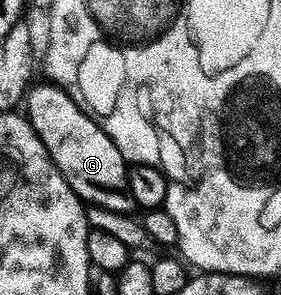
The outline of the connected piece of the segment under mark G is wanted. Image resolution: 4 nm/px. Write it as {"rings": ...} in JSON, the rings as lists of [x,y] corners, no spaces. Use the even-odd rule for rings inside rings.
{"rings":[[[36,83],[29,88],[26,116],[66,183],[70,183],[80,200],[88,205],[132,213],[134,202],[128,186],[128,165],[122,151],[114,147],[114,139],[110,139],[104,128],[90,114],[82,111],[74,99],[70,99],[65,89],[51,83],[43,84]]]}

